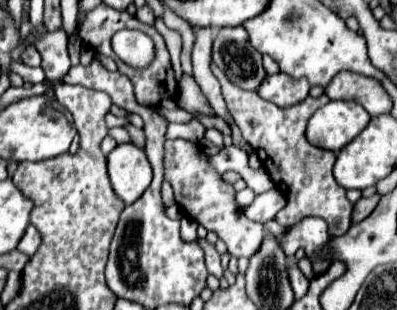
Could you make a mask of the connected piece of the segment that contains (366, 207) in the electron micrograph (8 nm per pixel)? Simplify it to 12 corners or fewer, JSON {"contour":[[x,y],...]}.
{"contour":[[380,195],[360,199],[352,211],[352,223],[366,219],[380,201]]}

